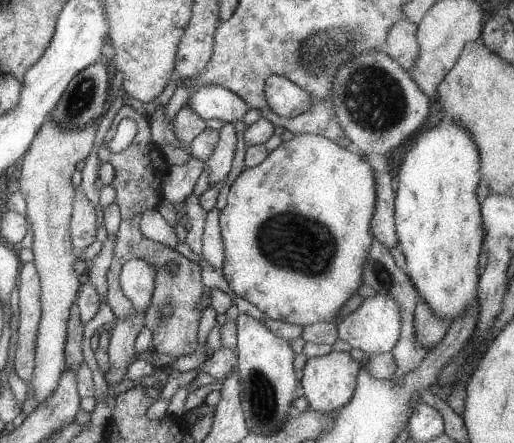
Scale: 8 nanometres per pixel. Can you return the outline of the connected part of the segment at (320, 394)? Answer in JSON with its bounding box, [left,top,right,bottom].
[299,351,360,413]

